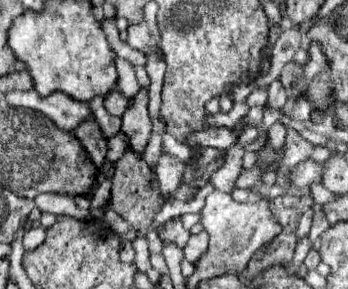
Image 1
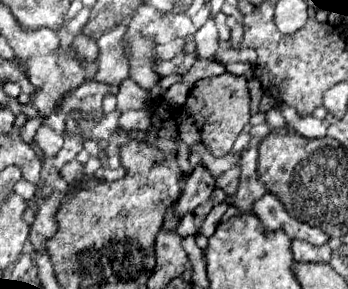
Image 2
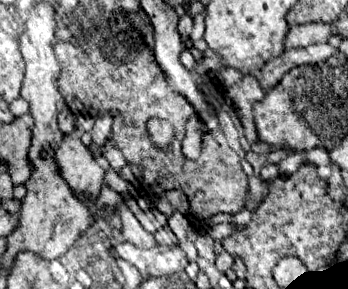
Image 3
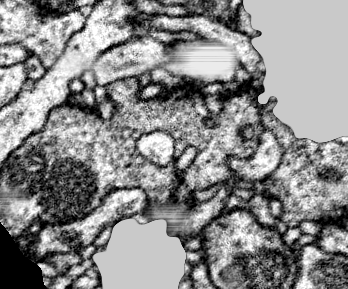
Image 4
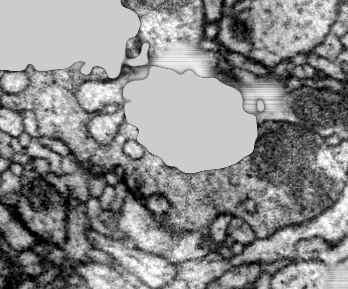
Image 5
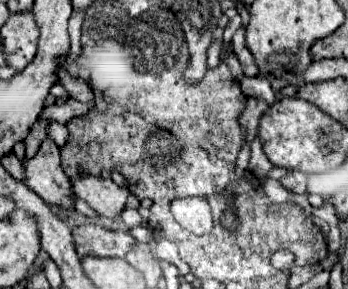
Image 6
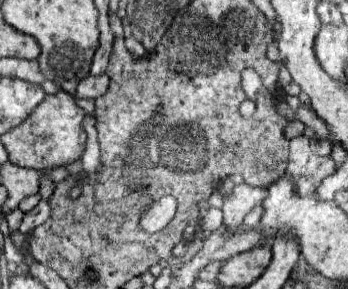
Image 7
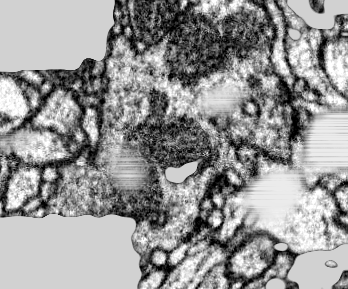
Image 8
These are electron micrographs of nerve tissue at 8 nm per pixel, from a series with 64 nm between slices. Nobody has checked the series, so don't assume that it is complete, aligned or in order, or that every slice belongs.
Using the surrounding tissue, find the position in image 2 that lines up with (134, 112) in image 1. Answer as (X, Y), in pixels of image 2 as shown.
(203, 187)

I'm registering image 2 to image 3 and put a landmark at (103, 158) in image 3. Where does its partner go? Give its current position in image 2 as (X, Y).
(104, 132)

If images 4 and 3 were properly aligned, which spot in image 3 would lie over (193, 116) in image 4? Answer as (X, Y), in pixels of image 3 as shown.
(169, 178)

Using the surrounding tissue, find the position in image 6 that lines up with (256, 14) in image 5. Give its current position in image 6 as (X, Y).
(294, 49)

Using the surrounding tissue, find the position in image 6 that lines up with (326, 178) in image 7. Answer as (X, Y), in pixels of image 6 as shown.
(21, 178)

